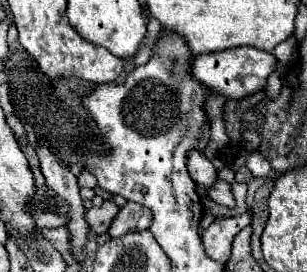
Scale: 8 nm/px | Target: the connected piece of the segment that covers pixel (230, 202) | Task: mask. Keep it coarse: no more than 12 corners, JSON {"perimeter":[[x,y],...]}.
{"perimeter":[[216,181],[210,199],[230,209],[236,207],[228,181]]}

